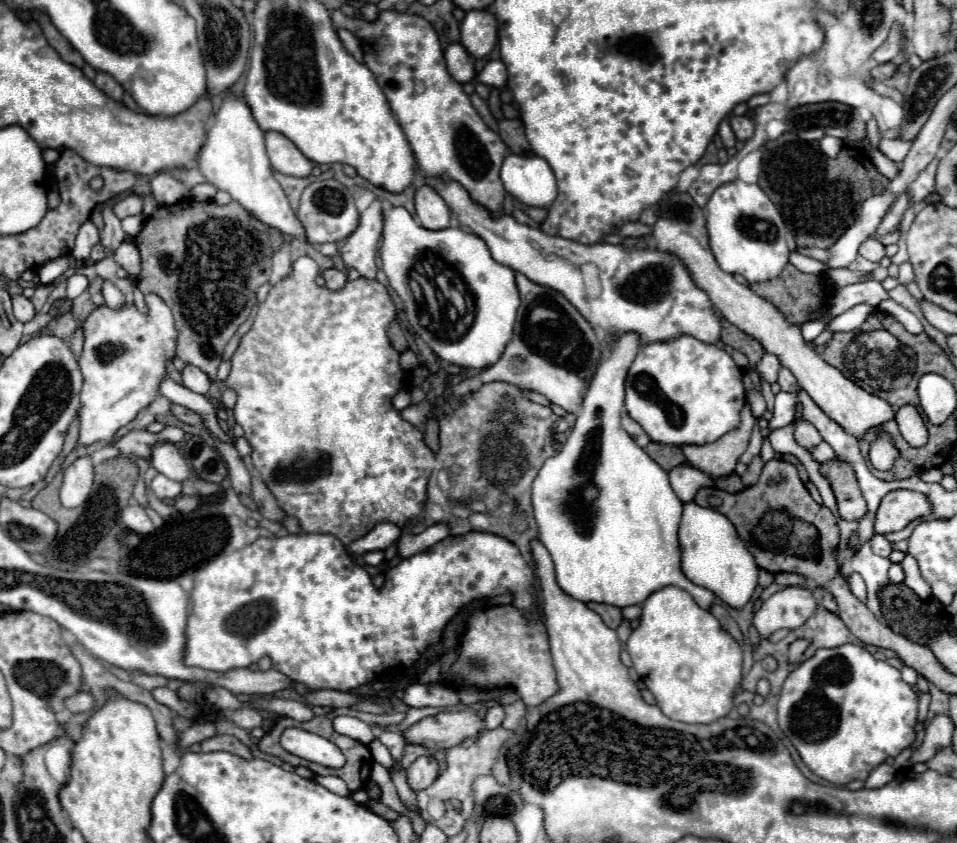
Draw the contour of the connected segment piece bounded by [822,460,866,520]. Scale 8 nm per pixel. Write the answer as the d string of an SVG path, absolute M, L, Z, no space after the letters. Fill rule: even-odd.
M826 462L822 466L822 472L830 478L832 490L838 498L838 510L842 520L860 520L866 514L866 504L864 496L858 488L856 476L846 462Z

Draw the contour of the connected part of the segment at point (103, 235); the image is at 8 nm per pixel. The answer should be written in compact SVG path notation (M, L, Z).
M106 208L102 216L104 216L104 230L100 232L100 244L106 246L106 250L114 250L116 246L120 246L120 242L126 240L126 234L120 226L120 220L114 216L112 208Z

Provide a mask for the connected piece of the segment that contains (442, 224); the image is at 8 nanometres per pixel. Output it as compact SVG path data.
M428 184L420 186L414 196L416 214L424 228L442 230L450 226L450 208L442 200L442 196Z

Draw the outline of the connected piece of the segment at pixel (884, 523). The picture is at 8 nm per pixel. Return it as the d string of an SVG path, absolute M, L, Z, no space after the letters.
M894 490L882 498L876 514L874 530L878 534L898 532L904 526L908 526L912 520L924 518L930 512L932 512L932 504L928 504L928 496L924 496L922 492Z

